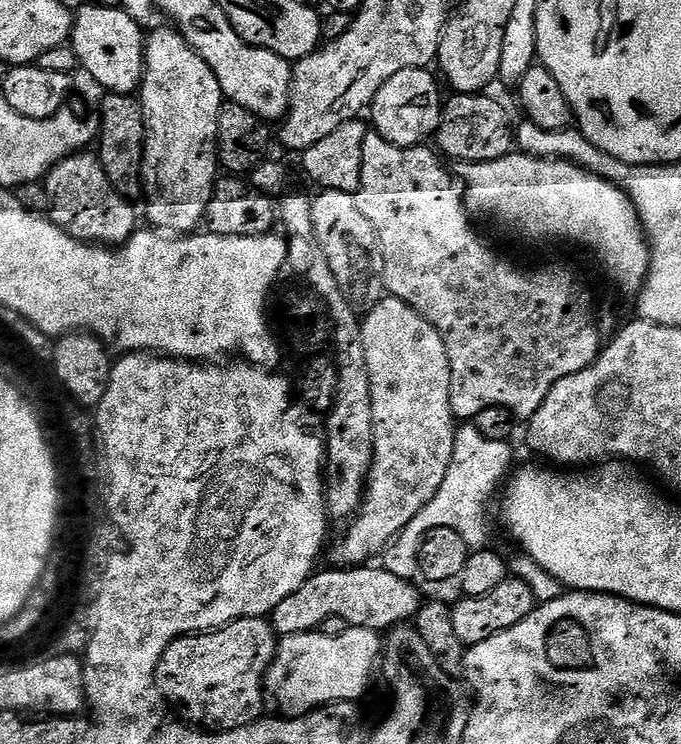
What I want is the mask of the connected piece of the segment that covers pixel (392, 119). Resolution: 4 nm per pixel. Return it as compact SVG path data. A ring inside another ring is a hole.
M411 68L394 74L382 90L372 99L370 113L375 131L388 139L388 143L397 144L399 148L414 148L425 143L427 138L435 137L440 126L442 95L440 84L431 76L428 68Z

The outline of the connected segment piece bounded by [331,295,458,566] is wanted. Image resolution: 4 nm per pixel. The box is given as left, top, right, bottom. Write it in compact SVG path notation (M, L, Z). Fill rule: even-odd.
M389 295L383 300L379 300L375 306L367 309L362 320L362 350L366 354L368 365L368 376L372 382L372 410L376 413L376 458L372 462L372 474L366 489L366 495L362 501L362 507L358 515L351 521L348 533L337 542L332 548L331 563L336 566L364 566L381 555L384 549L395 540L396 536L417 516L420 511L427 506L430 498L438 494L442 482L448 473L448 467L454 454L456 445L456 429L458 421L452 414L452 363L448 357L448 348L444 345L443 335L430 323L421 312L417 312L404 300L399 300L394 295Z

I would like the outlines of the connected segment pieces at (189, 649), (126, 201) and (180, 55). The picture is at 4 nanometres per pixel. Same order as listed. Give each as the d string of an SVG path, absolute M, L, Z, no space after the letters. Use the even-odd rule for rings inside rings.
M247 616L241 620L235 620L232 624L227 624L225 628L218 628L214 632L202 632L190 636L179 636L173 640L170 646L166 646L166 654L162 654L162 658L158 662L158 670L156 671L156 691L160 693L165 701L168 700L180 712L185 712L189 721L195 722L200 726L231 726L241 723L247 717L247 712L251 708L256 708L260 704L260 699L265 699L266 696L266 677L268 674L268 667L272 665L272 660L276 656L276 646L278 637L276 629L272 627L271 623L262 616Z
M81 150L73 152L64 160L59 160L53 168L48 171L46 177L48 199L50 201L50 216L61 228L67 229L76 240L83 240L90 244L101 246L119 246L124 244L134 233L138 231L136 224L136 208L131 199L116 191L99 155L92 150Z
M175 27L160 28L149 35L144 50L144 78L138 96L144 105L144 125L148 136L144 140L143 195L148 195L152 208L160 212L165 225L185 234L205 223L212 191L216 189L220 162L220 112L226 97L211 65L191 47L187 36Z

